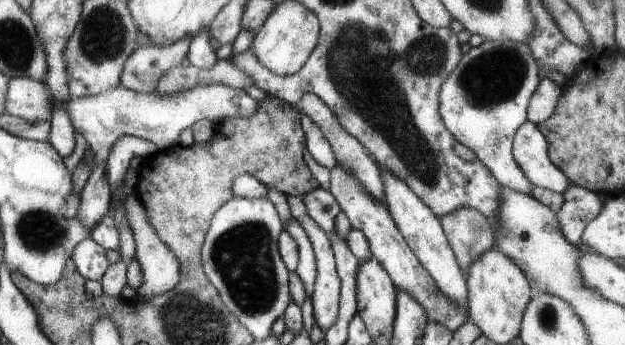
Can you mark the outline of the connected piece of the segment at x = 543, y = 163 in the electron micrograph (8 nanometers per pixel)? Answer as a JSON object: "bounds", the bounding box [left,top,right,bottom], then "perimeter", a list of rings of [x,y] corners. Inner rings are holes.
{"bounds":[512,120,570,194],"perimeter":[[[526,120],[514,132],[512,155],[524,177],[536,187],[562,194],[570,181],[548,159],[546,150],[546,141],[537,124]]]}

